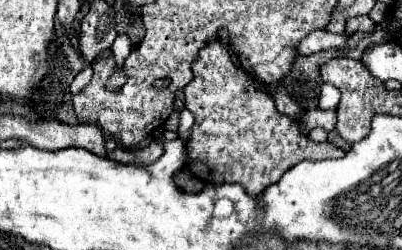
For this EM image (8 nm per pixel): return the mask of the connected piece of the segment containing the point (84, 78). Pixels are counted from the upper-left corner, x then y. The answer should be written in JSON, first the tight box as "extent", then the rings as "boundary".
{"extent":[71,67,92,93],"boundary":[[[85,67],[83,71],[81,71],[81,73],[79,73],[71,83],[71,91],[73,91],[73,93],[77,93],[77,91],[81,91],[81,89],[85,88],[91,80],[92,75],[92,67]]]}

